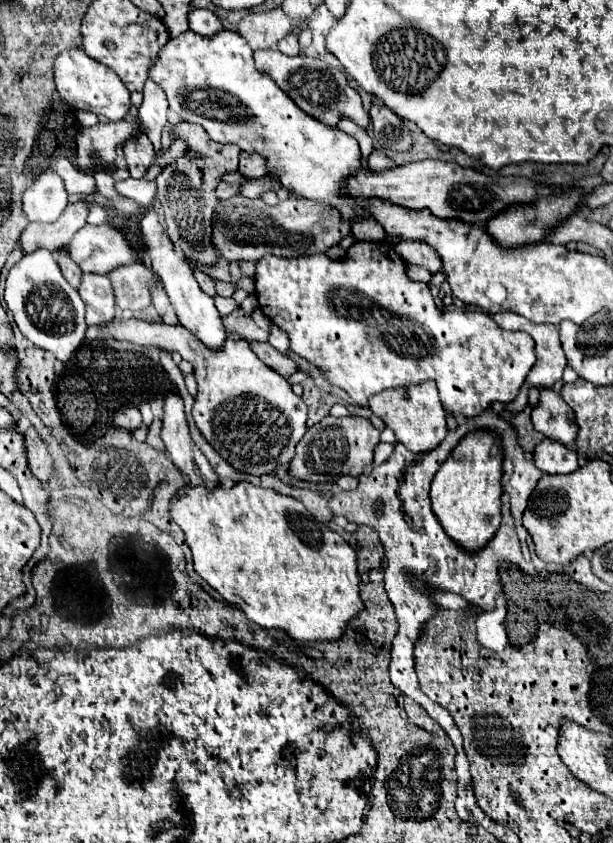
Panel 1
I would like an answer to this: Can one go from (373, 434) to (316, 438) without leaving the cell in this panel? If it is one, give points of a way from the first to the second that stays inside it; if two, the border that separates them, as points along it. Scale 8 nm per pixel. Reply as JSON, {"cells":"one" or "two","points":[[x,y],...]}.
{"cells":"one","points":[[359,430]]}

